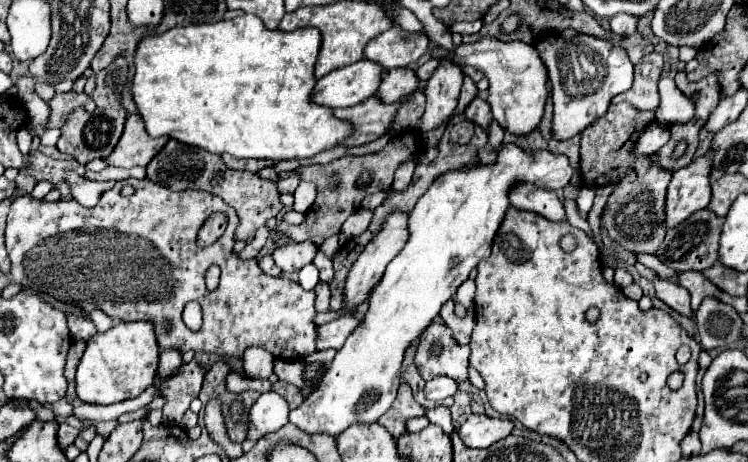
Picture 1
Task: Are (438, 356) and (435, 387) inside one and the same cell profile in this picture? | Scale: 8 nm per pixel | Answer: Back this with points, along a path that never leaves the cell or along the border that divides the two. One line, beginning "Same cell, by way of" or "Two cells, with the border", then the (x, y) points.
Two cells, with the border (426, 381), (430, 380), (430, 378), (439, 375), (446, 375), (450, 376), (450, 378), (454, 378), (454, 380), (458, 383)

